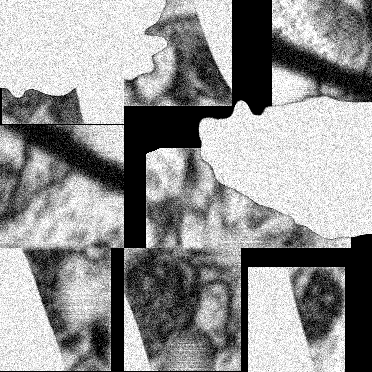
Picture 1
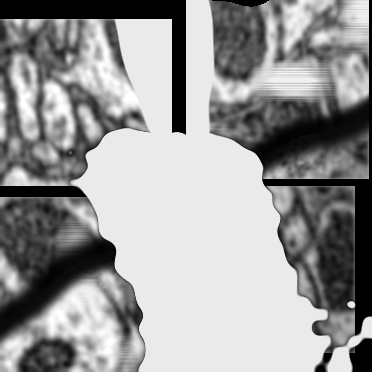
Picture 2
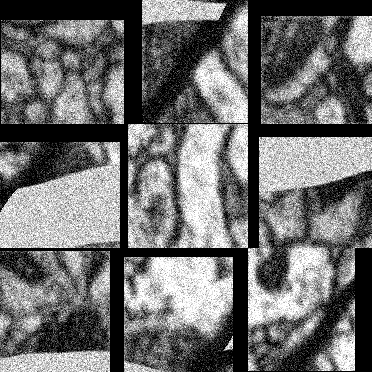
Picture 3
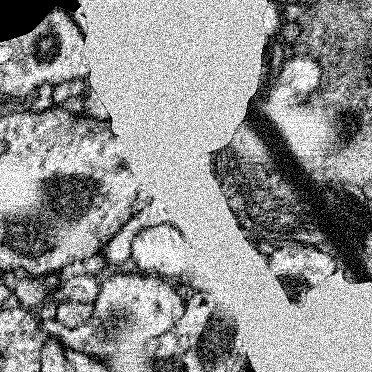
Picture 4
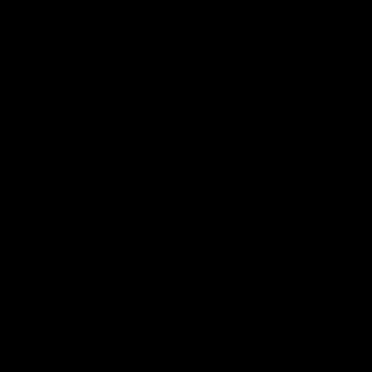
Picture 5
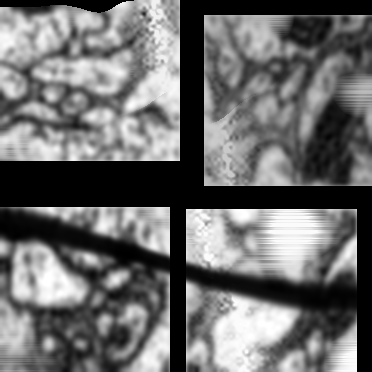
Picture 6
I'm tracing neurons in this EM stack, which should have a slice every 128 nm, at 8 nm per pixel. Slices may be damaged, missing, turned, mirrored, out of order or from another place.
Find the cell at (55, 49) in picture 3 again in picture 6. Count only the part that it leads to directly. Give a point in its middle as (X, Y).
(78, 102)

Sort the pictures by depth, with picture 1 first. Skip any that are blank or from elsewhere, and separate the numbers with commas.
1, 2, 3, 4, 6

